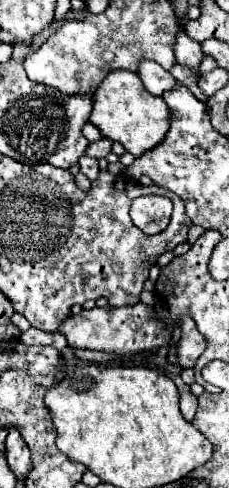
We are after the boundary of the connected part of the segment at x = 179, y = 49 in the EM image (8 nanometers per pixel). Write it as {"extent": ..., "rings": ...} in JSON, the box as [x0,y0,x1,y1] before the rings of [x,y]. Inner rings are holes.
{"extent":[174,28,204,72],"rings":[[[180,28],[180,32],[176,34],[176,40],[174,40],[174,54],[176,54],[176,62],[182,64],[182,66],[188,66],[192,70],[198,72],[198,66],[204,58],[204,52],[200,48],[200,42],[192,40],[184,28]]]}

